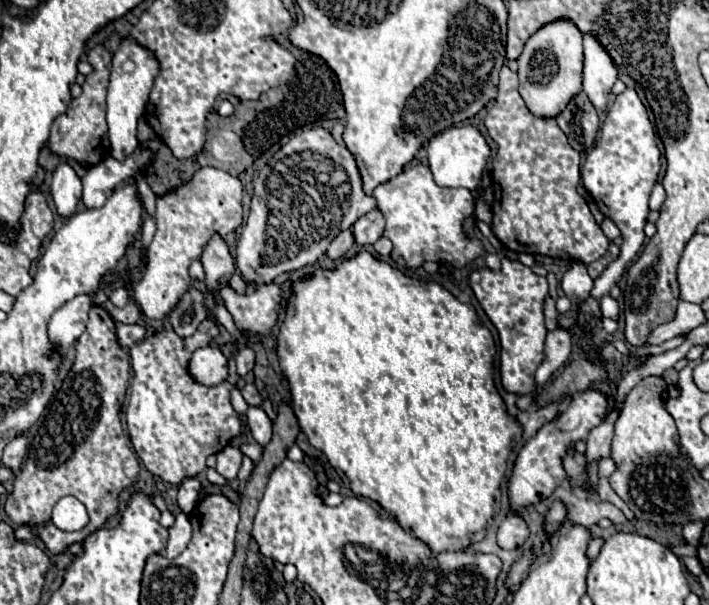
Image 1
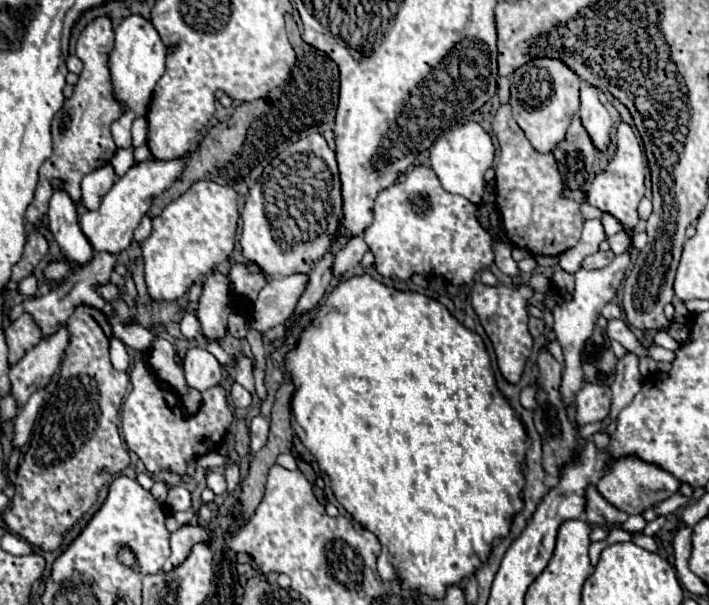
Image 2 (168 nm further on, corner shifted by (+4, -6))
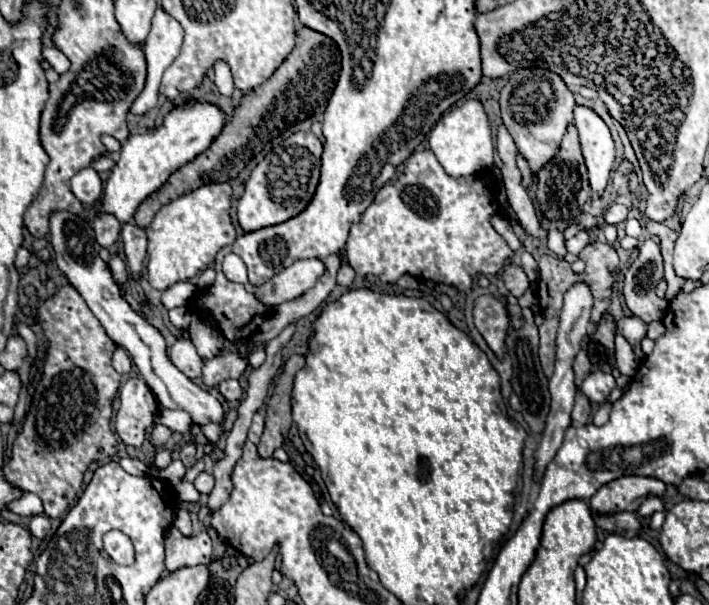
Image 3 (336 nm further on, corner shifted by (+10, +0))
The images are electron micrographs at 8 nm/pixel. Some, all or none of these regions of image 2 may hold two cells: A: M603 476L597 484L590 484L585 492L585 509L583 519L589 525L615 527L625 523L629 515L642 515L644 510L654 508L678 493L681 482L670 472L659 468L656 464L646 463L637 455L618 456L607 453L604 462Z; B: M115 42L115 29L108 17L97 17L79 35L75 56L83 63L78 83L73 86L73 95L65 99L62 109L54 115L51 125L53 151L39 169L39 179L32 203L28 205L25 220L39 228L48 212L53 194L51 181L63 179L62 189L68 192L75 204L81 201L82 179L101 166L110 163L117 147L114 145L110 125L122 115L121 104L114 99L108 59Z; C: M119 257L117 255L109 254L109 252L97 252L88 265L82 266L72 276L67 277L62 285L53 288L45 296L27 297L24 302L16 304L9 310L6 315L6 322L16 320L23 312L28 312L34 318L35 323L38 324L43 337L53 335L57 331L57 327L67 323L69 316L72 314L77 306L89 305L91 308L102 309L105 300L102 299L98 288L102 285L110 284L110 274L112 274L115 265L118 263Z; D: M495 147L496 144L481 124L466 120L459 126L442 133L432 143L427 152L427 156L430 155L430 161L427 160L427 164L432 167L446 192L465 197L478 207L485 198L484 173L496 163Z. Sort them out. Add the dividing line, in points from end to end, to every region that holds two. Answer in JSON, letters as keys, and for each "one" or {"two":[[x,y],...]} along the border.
{"A":{"two":[[595,484],[595,487],[614,506],[629,514]]},"B":"one","C":"one","D":"one"}

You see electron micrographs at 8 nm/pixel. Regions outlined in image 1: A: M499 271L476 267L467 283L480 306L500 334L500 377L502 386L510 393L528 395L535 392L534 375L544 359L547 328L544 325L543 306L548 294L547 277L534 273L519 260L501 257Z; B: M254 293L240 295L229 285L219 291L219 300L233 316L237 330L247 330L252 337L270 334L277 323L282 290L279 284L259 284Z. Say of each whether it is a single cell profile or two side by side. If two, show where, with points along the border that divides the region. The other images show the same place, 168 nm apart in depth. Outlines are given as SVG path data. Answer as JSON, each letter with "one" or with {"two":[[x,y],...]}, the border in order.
{"A":"one","B":"one"}

